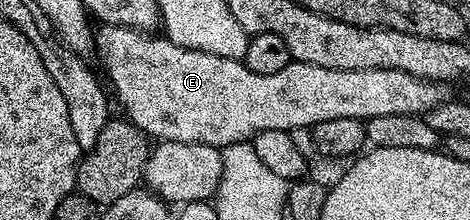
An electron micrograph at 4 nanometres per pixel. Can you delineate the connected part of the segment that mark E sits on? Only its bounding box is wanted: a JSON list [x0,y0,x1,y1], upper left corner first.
[95,25,447,148]

